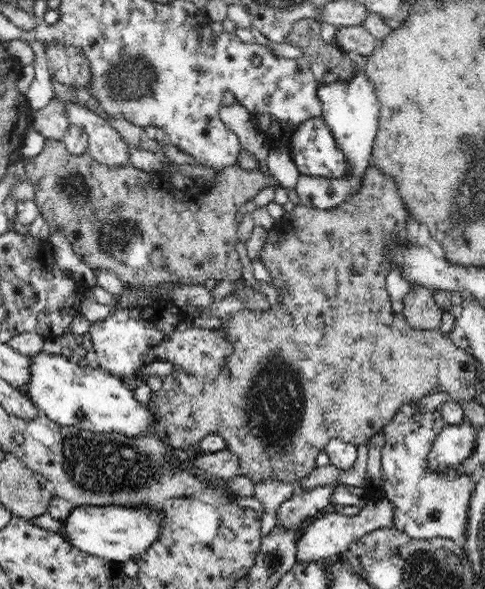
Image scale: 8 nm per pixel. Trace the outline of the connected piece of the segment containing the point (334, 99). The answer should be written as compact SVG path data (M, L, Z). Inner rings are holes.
M359 67L350 80L334 82L334 84L319 84L317 95L322 105L321 116L330 127L334 142L348 159L346 175L356 177L362 184L363 174L370 167L368 158L372 154L372 146L379 126L380 105L374 93L374 86L368 82L362 67Z

